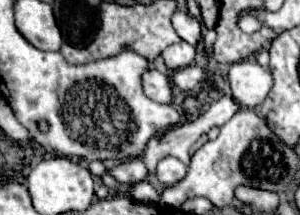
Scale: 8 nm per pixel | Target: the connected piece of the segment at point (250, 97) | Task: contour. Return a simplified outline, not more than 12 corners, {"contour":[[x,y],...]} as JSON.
{"contour":[[253,58],[231,66],[235,102],[255,110],[273,76]]}

